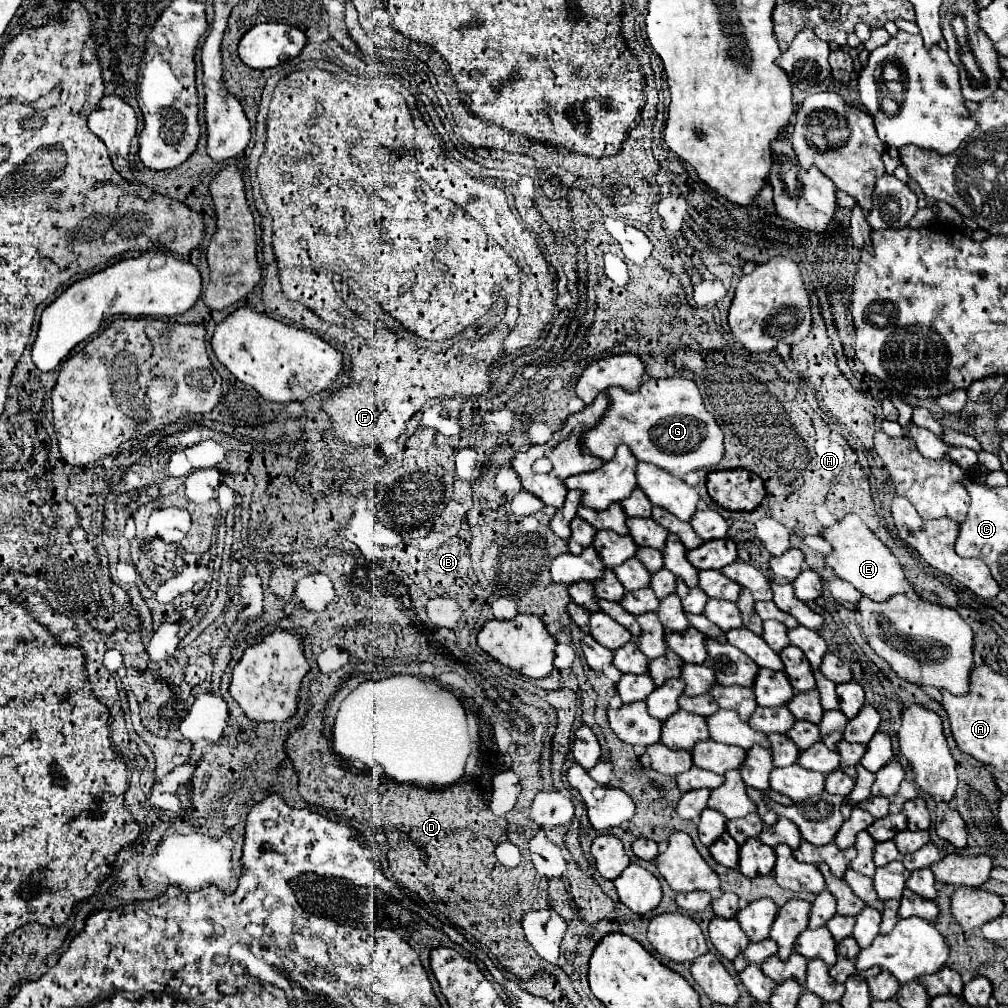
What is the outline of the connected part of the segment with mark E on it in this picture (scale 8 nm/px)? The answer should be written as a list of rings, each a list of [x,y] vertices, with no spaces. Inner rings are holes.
[[[848,513],[842,521],[824,529],[822,537],[834,547],[834,551],[826,557],[826,563],[836,571],[840,579],[852,583],[862,595],[874,601],[884,601],[896,593],[906,595],[914,591],[896,555],[862,523],[862,519],[856,513]]]

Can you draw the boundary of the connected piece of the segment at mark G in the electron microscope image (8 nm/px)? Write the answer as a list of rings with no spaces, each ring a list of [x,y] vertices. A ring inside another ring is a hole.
[[[684,377],[648,379],[636,393],[628,393],[620,387],[610,387],[608,395],[610,407],[606,415],[582,437],[588,451],[602,461],[610,461],[616,455],[616,447],[622,443],[632,449],[638,461],[662,467],[676,477],[684,477],[696,469],[710,469],[722,461],[722,429],[706,411],[694,381]]]

